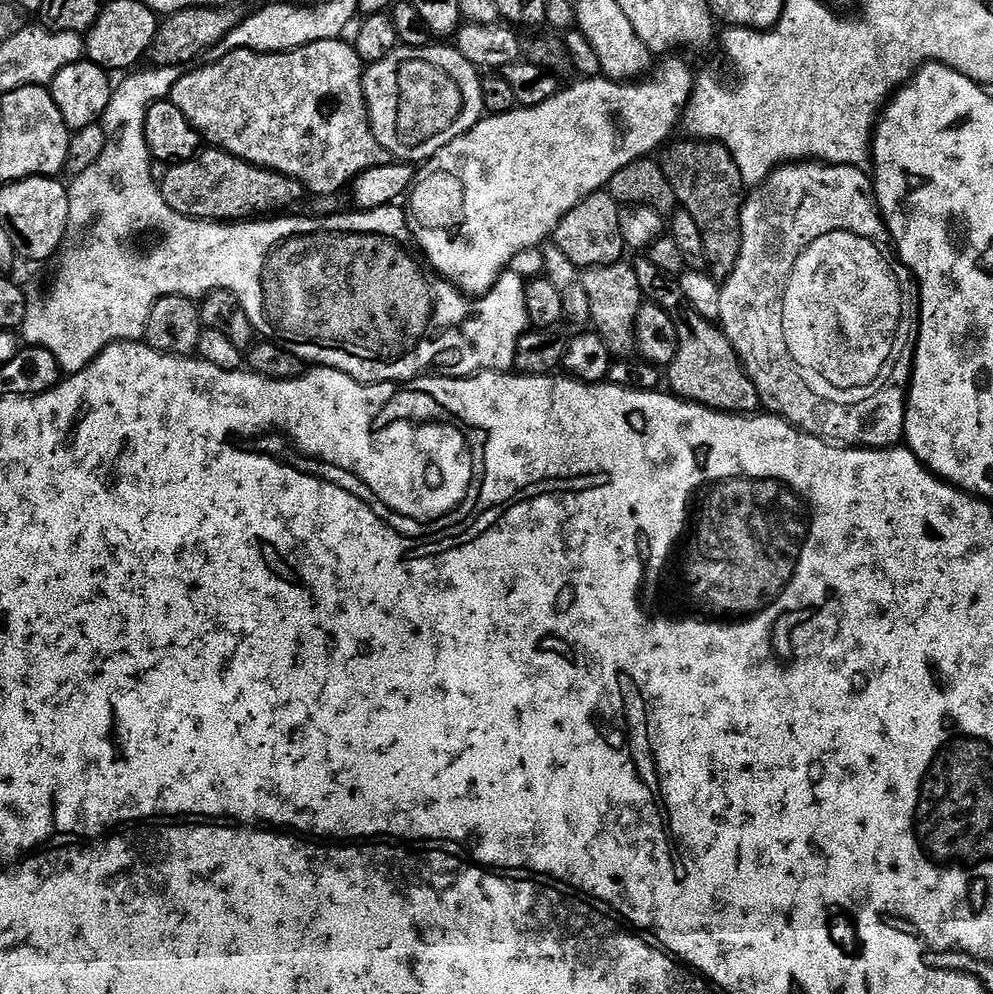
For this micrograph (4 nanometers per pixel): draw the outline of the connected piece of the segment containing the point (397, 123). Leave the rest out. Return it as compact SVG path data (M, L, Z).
M398 46L394 52L386 54L386 58L365 67L364 103L368 106L368 124L372 127L374 138L388 151L389 157L400 162L407 162L412 150L426 146L430 140L438 140L440 136L454 132L454 126L466 112L466 98L456 78L448 72L444 78L430 60L412 56L410 48L403 46Z

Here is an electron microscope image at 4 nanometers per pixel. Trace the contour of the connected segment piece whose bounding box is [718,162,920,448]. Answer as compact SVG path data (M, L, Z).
M793 162L783 165L771 172L768 179L755 189L756 192L747 197L742 210L742 250L738 254L738 266L730 274L730 278L723 281L720 290L720 318L719 325L724 329L734 350L740 353L740 361L748 371L748 377L760 395L761 405L771 415L782 416L789 424L799 428L801 432L808 432L811 436L819 436L829 442L841 446L855 446L858 448L894 448L904 440L904 423L906 422L906 397L908 383L912 380L912 357L916 355L916 339L920 333L920 316L786 316L786 302L788 292L796 274L800 260L822 240L834 234L848 234L854 238L874 238L880 245L886 240L886 225L875 199L864 191L869 191L870 180L863 176L859 167L851 164L826 164L823 162Z

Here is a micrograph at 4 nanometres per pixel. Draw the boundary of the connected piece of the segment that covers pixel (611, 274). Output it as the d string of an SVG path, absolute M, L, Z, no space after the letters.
M621 262L587 269L580 277L590 302L591 327L603 338L613 357L628 358L637 351L635 324L646 293L638 286L638 274L631 263Z

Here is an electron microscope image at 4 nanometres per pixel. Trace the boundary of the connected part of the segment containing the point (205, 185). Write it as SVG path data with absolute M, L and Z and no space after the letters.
M215 146L205 147L191 160L173 163L169 168L172 169L165 174L164 180L162 176L159 181L162 198L170 210L191 220L244 222L257 214L275 213L272 212L275 208L288 208L306 196L304 185L293 176L248 164Z

